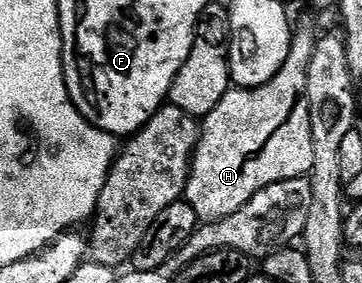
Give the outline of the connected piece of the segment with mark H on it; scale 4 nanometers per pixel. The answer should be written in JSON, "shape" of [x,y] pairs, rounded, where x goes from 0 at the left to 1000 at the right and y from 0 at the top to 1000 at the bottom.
{"shape":[[[856,67],[820,71],[818,106],[801,145],[801,184],[785,230],[740,286],[715,307],[641,314],[555,424],[547,509],[536,555],[525,565],[525,622],[508,678],[511,714],[541,739],[541,767],[561,788],[608,781],[641,767],[652,739],[685,724],[718,668],[762,654],[773,640],[829,633],[854,622],[862,597],[862,442],[851,399],[845,318],[851,314],[851,230],[862,230],[862,194],[878,155],[881,127],[867,124],[867,81]]]}

